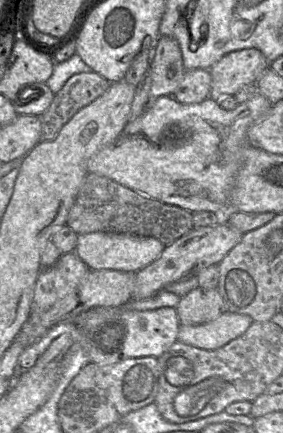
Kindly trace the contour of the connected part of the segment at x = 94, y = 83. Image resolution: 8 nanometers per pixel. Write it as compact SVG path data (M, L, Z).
M96 72L72 75L55 94L50 106L38 116L41 121L40 142L53 140L62 127L83 107L110 87L110 82Z

